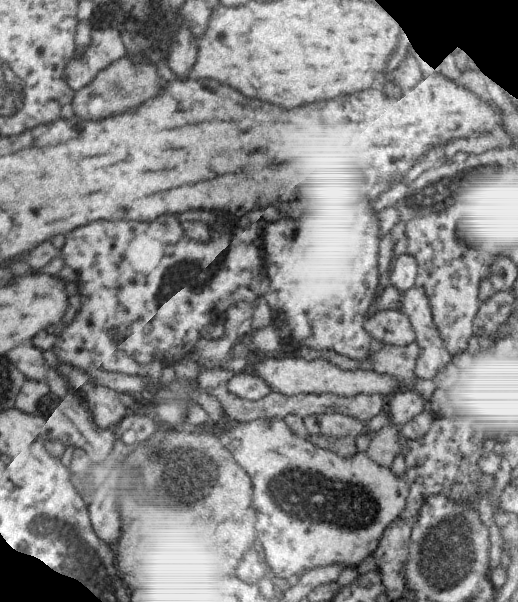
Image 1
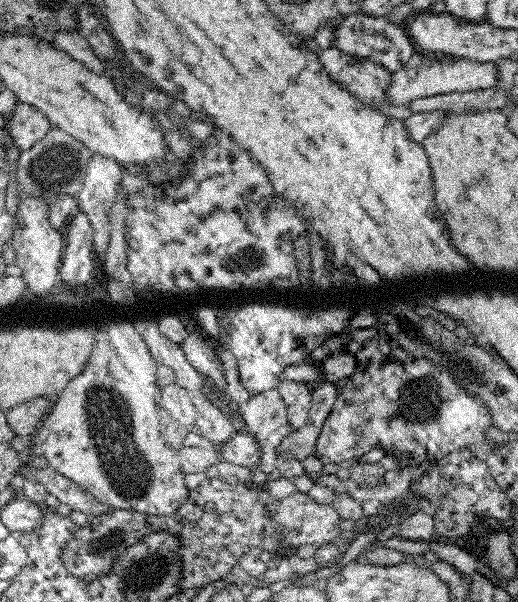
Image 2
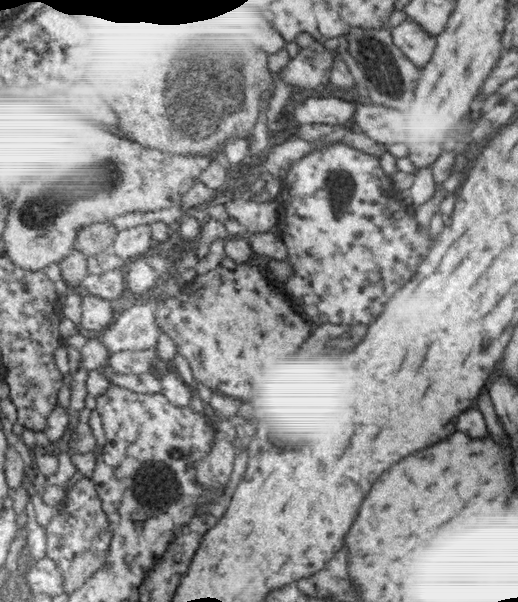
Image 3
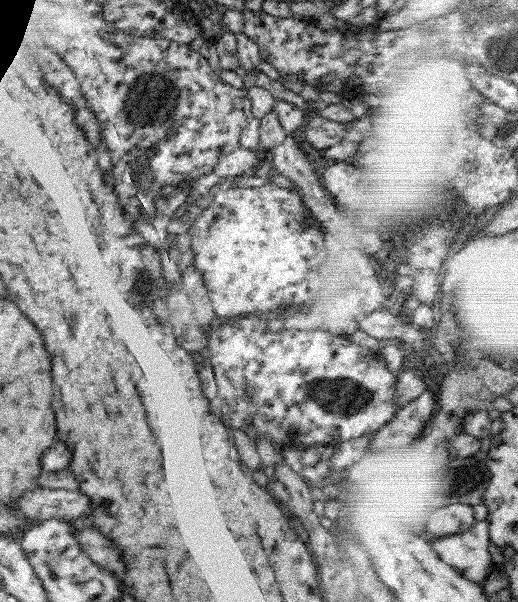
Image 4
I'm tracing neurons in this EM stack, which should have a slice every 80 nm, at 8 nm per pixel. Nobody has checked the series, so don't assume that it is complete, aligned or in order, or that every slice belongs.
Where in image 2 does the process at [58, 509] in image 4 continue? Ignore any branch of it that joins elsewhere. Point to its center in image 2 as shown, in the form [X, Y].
[421, 78]

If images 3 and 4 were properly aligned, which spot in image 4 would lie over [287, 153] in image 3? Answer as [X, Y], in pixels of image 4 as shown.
[398, 364]

